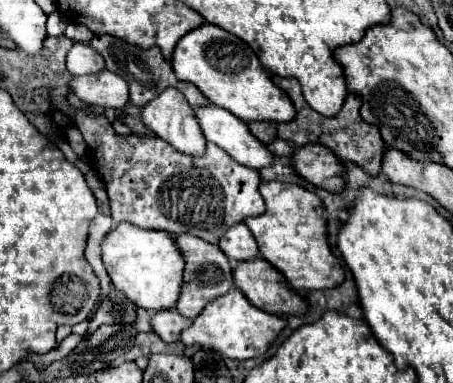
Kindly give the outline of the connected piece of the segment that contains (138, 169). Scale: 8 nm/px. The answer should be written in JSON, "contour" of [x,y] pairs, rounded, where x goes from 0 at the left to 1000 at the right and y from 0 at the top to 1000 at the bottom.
{"contour":[[[172,290],[168,332],[185,352],[185,368],[203,394],[208,426],[216,420],[212,426],[216,457],[225,462],[238,514],[247,525],[252,582],[283,577],[313,598],[349,598],[375,614],[419,608],[464,634],[477,634],[508,587],[530,582],[543,567],[583,556],[583,525],[578,509],[570,504],[574,483],[570,446],[521,426],[503,399],[486,394],[486,384],[472,373],[455,379],[455,399],[446,410],[415,410],[349,358],[300,358],[300,352],[260,358],[230,300],[203,300],[199,290]]]}

